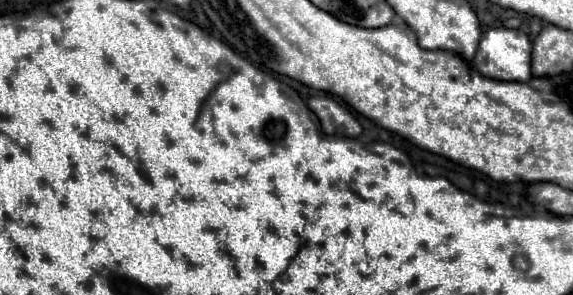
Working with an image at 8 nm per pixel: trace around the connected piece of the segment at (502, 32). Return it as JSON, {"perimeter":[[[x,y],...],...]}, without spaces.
{"perimeter":[[[489,28],[477,48],[477,72],[493,80],[531,78],[531,40],[521,30]]]}

